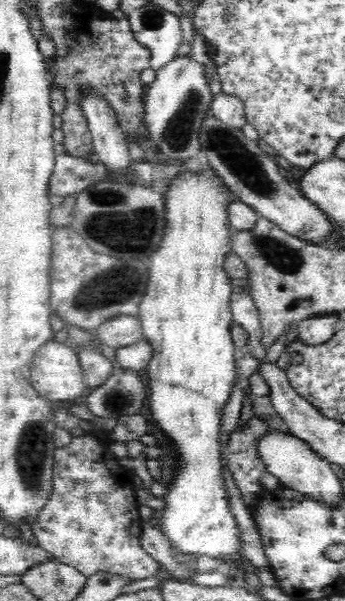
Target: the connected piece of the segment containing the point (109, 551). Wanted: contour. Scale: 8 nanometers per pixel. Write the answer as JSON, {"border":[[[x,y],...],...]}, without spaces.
{"border":[[[85,433],[74,437],[65,447],[56,448],[54,453],[53,492],[48,503],[33,521],[32,540],[35,545],[53,554],[55,559],[65,565],[72,565],[87,577],[103,571],[115,575],[127,576],[134,580],[145,580],[148,577],[161,577],[163,568],[140,544],[140,535],[145,522],[139,514],[132,475],[122,470],[113,452],[109,450],[110,440],[98,437],[93,433]]]}

